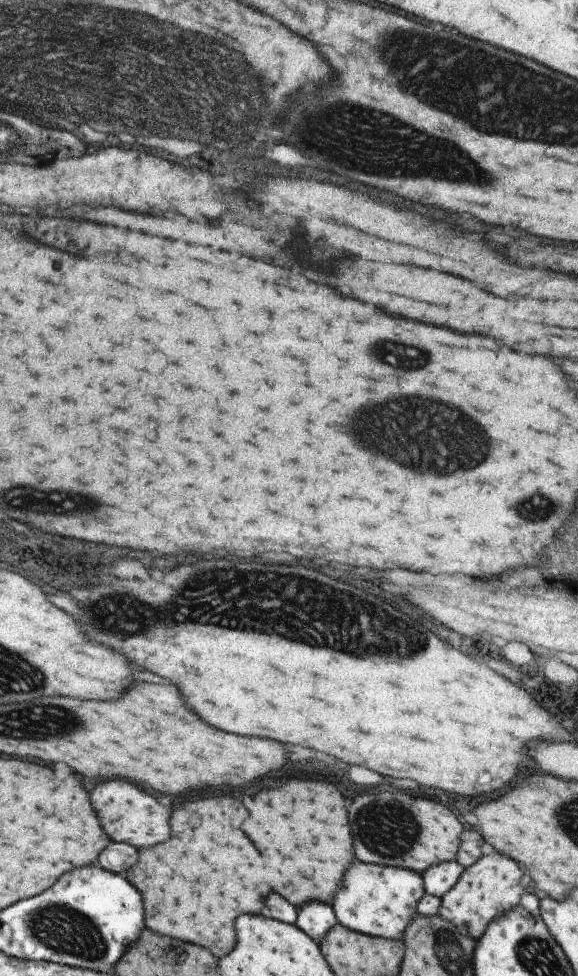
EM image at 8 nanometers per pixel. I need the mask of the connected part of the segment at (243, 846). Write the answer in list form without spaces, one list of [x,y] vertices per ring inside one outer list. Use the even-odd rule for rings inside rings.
[[[231,796],[193,800],[173,810],[169,822],[171,838],[167,842],[153,846],[153,850],[137,850],[139,864],[129,870],[127,880],[143,898],[145,924],[149,930],[205,946],[215,958],[233,950],[235,916],[241,914],[247,904],[247,912],[257,914],[263,908],[263,898],[271,894],[263,854],[253,848],[239,828],[245,818],[247,810]],[[213,926],[223,928],[213,930]]]

